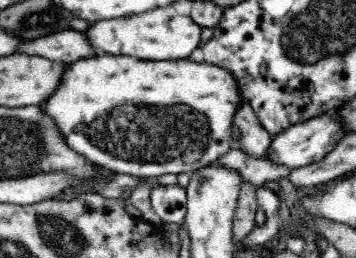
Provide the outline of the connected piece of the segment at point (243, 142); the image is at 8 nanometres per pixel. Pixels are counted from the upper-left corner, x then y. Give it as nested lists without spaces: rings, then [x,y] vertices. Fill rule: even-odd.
[[[247,101],[241,103],[233,121],[241,133],[237,147],[253,159],[267,159],[267,151],[273,141],[273,135],[265,129],[265,125],[259,121],[255,109]]]

